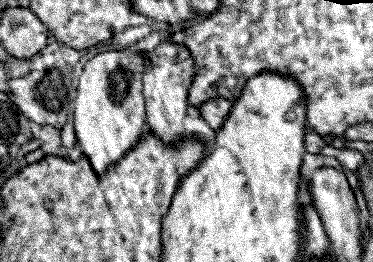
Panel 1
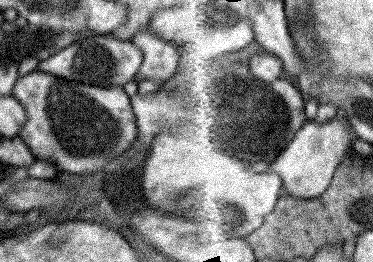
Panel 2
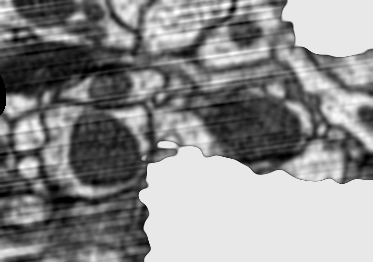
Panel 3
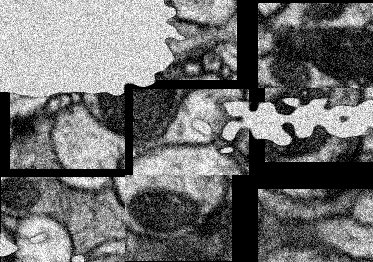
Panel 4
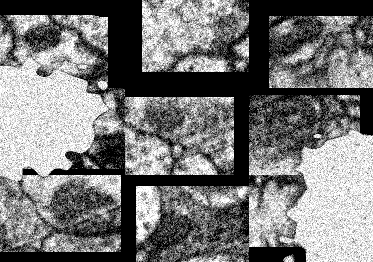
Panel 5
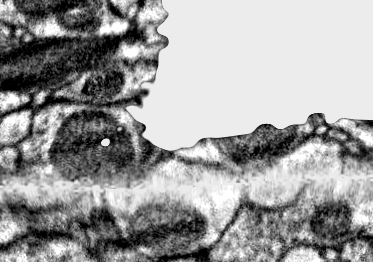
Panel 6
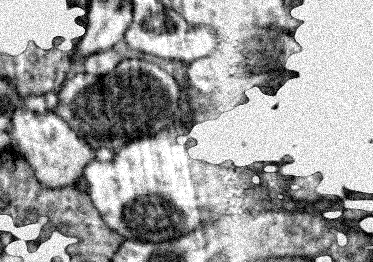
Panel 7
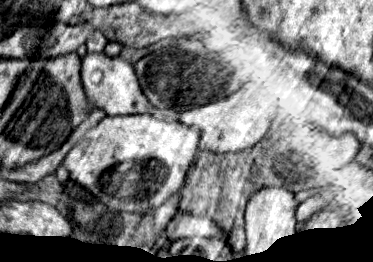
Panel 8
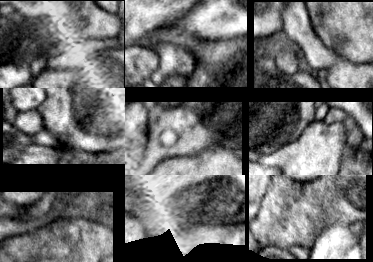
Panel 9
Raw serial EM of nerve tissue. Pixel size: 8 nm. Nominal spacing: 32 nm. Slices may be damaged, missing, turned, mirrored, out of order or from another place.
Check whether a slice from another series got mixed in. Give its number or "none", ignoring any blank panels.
1

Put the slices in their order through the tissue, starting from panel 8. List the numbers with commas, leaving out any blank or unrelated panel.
8, 4, 6, 3, 9, 5, 2, 7

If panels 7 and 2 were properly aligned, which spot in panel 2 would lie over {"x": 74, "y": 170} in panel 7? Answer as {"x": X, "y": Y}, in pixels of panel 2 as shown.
{"x": 292, "y": 179}

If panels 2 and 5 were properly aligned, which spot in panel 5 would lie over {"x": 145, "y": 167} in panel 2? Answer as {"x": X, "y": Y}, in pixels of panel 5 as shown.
{"x": 159, "y": 204}

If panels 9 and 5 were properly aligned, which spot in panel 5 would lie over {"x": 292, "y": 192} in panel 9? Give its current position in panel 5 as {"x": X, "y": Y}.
{"x": 1, "y": 189}

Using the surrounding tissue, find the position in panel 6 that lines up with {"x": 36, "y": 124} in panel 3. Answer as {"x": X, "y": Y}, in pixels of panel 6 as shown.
{"x": 25, "y": 120}

